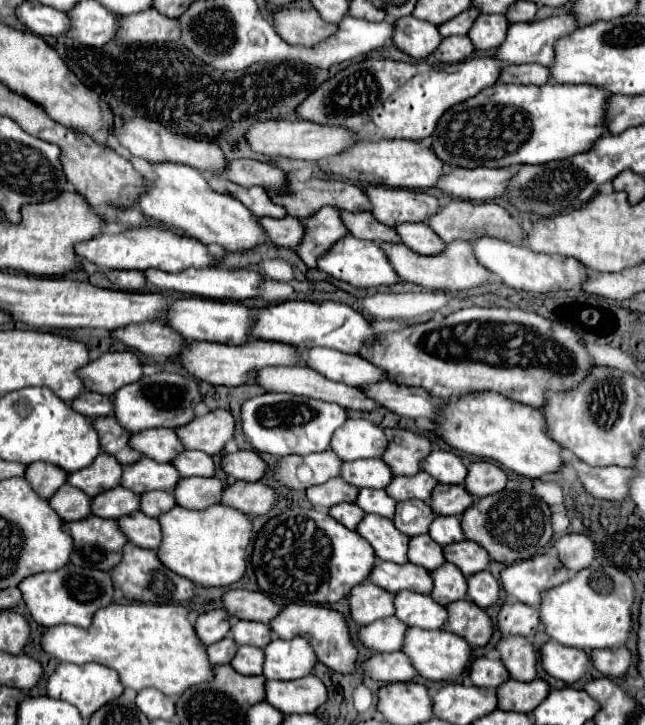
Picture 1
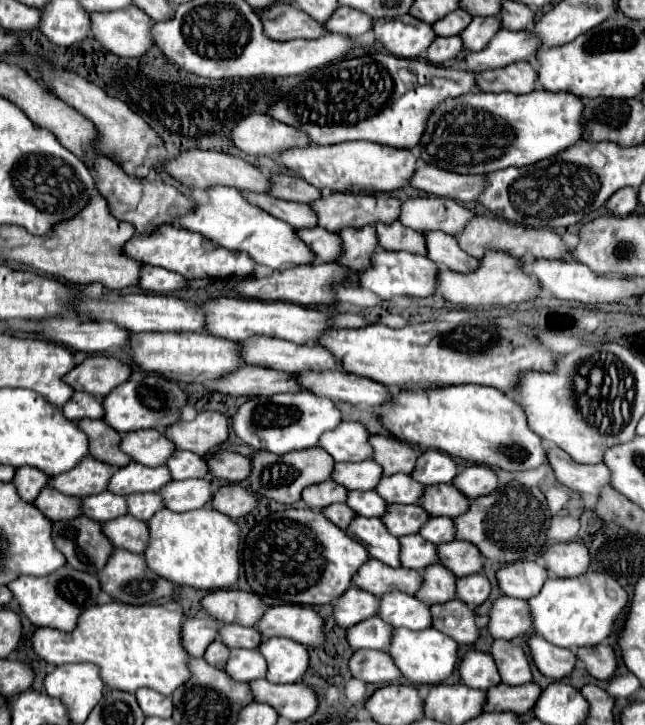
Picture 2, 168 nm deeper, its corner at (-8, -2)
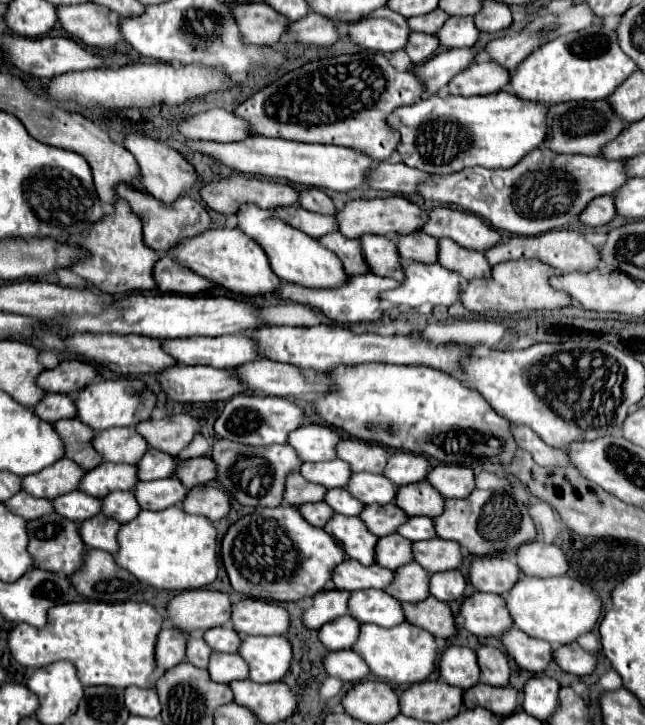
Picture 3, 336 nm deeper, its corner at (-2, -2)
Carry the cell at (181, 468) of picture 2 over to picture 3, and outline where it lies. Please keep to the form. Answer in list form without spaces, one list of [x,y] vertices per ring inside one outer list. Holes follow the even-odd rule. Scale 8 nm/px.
[[[152,447],[146,449],[142,459],[136,463],[136,473],[140,481],[152,481],[152,479],[164,479],[172,477],[172,463],[176,463],[176,457],[164,455]]]

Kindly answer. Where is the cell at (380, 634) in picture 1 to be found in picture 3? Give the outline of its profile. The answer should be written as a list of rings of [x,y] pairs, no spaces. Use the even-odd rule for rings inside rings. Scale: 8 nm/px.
[[[342,615],[332,623],[326,623],[318,629],[318,639],[328,651],[350,649],[356,643],[356,633],[360,633],[360,623],[350,615]]]

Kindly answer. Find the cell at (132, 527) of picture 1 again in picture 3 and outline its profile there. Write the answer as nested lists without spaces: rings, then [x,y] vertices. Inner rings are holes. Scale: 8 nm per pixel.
[[[96,515],[92,519],[86,519],[80,525],[80,537],[88,549],[102,549],[114,555],[118,529],[120,529],[120,523],[116,523],[114,519]]]

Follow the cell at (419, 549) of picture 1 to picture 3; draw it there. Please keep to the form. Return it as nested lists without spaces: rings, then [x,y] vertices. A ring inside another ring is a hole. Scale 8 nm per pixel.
[[[392,533],[388,537],[378,539],[374,553],[376,553],[374,561],[380,567],[386,567],[386,569],[394,571],[396,567],[402,567],[404,563],[412,561],[412,541]]]

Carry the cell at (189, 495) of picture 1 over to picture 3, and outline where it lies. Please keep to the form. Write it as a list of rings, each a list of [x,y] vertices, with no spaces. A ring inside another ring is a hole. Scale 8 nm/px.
[[[156,479],[156,481],[138,481],[134,487],[134,497],[140,509],[166,509],[168,505],[180,505],[186,487],[180,487],[176,479]]]

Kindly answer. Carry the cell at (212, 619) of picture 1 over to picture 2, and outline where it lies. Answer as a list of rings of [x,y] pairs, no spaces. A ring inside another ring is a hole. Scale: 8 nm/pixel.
[[[200,615],[184,621],[182,627],[182,643],[186,645],[186,651],[192,657],[202,657],[206,647],[220,635],[222,621],[210,617],[210,615]]]

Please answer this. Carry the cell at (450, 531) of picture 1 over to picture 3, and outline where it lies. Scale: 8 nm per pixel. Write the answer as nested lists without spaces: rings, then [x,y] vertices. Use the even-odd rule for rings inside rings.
[[[410,517],[406,523],[402,523],[396,529],[396,533],[410,539],[410,541],[424,541],[424,539],[436,537],[436,531],[432,527],[432,519],[428,519],[428,517]]]

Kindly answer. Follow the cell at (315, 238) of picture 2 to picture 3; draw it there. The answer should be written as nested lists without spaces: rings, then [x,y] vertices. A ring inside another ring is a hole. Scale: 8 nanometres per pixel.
[[[332,233],[332,235],[324,235],[324,239],[320,239],[320,243],[340,257],[340,261],[344,263],[344,269],[350,275],[370,273],[370,267],[362,255],[360,239],[348,239],[340,233]]]

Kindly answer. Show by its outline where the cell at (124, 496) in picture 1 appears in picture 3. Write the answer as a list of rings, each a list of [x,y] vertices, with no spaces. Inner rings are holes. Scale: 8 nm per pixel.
[[[70,491],[68,495],[52,499],[52,507],[58,515],[72,519],[74,523],[82,523],[84,519],[90,519],[100,513],[100,499],[92,499],[82,491]]]

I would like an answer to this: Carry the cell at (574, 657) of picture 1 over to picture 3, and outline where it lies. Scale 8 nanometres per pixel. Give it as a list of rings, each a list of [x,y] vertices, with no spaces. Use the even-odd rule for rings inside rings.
[[[510,627],[502,637],[500,643],[504,645],[506,653],[526,671],[540,673],[552,661],[552,647],[540,639],[524,635],[524,631]]]

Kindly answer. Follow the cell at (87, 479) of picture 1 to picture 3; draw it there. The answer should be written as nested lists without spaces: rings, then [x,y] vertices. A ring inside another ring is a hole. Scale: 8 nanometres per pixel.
[[[62,457],[58,463],[52,463],[52,467],[46,467],[44,471],[38,471],[36,475],[24,477],[22,491],[30,493],[34,497],[54,499],[56,495],[76,491],[84,473],[86,471],[82,467],[78,467],[70,459]]]

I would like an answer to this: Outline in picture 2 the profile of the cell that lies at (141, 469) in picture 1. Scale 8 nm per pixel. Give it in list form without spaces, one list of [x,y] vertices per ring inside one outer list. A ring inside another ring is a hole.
[[[132,461],[112,475],[108,483],[108,491],[126,497],[130,493],[140,493],[140,491],[160,491],[170,481],[172,475],[166,465],[146,467],[142,463]]]

